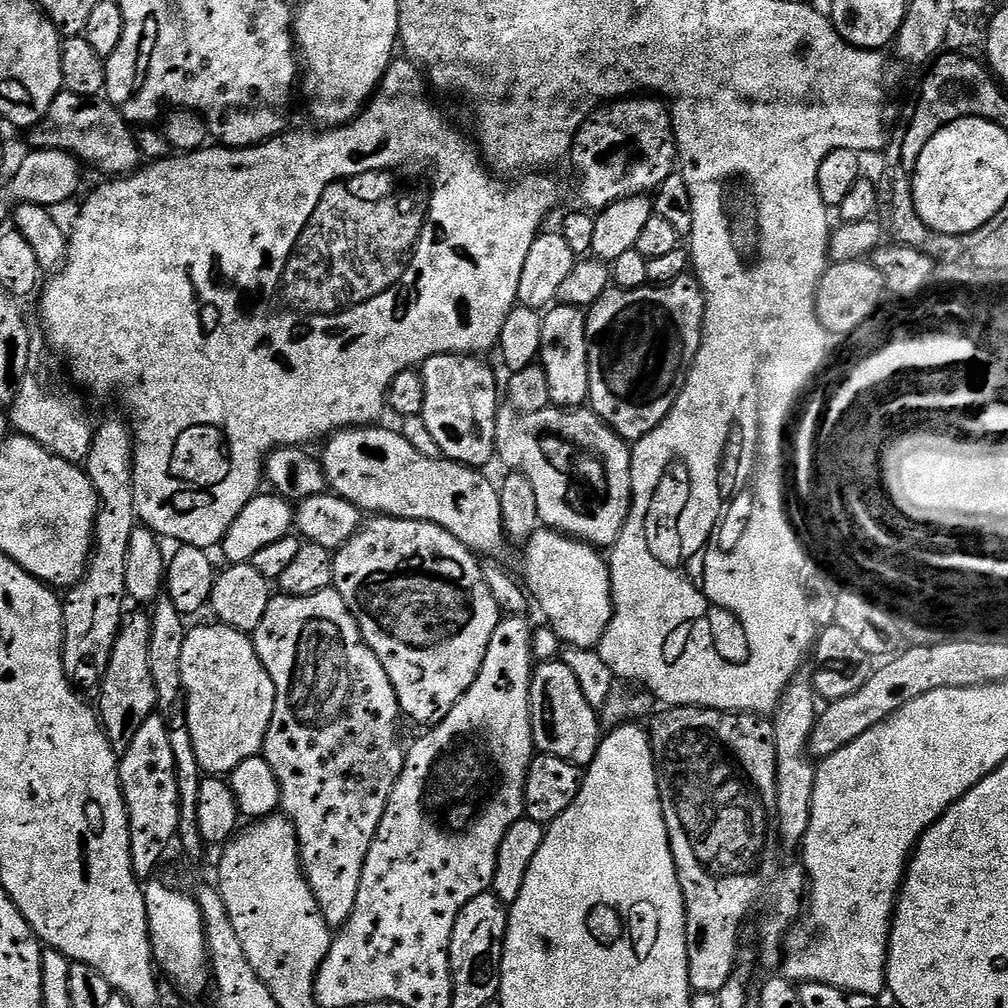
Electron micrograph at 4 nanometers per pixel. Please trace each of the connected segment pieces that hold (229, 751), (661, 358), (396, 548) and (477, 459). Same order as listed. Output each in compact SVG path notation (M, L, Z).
M211 623L201 628L189 627L182 646L186 725L201 773L230 774L246 758L261 755L274 714L276 691L258 658L253 637L237 628Z
M695 275L679 276L672 284L626 290L611 287L587 309L588 399L593 412L626 442L641 440L670 414L704 341L704 291Z
M380 516L369 520L372 521L369 524L367 521L361 531L357 532L355 536L351 536L341 548L335 549L332 557L332 583L336 592L342 594L350 614L356 619L356 625L360 628L362 638L370 646L370 650L378 658L378 662L382 662L382 670L386 670L396 691L401 713L407 719L409 716L416 724L424 724L423 726L440 724L446 718L446 714L450 714L450 710L454 710L454 706L462 698L462 694L466 694L466 690L470 690L474 678L478 678L494 630L502 619L500 607L498 602L494 602L494 594L490 594L490 586L486 586L484 575L480 569L480 560L469 552L466 546L462 546L462 542L458 542L458 538L454 538L454 534L442 530L442 526L421 520L394 520L391 516Z
M453 354L451 356L430 356L424 361L424 385L426 386L426 406L424 421L426 430L438 442L441 453L449 460L456 460L467 468L483 469L496 456L496 413L502 407L502 392L496 389L496 376L487 364L487 359L476 354Z

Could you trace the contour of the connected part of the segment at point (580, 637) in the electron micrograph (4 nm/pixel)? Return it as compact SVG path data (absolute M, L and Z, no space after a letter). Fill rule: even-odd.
M555 530L533 532L523 548L522 583L529 597L540 603L547 627L553 628L565 645L595 649L612 617L612 579L607 559L593 545Z

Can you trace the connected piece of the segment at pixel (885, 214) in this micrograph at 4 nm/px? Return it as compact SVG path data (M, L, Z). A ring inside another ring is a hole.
M892 150L886 156L886 166L877 177L876 189L878 190L879 206L877 208L877 219L883 230L883 233L895 245L908 246L921 253L926 253L931 258L942 262L961 261L967 255L978 247L981 242L985 242L989 235L994 234L1001 221L996 218L989 219L981 223L978 227L971 230L965 230L954 235L940 235L936 231L930 230L925 226L920 217L918 217L916 207L914 206L912 177L909 169L900 163L899 151Z

